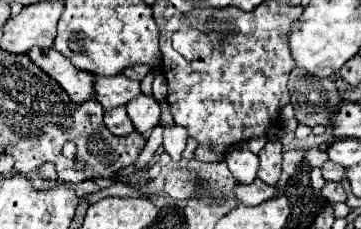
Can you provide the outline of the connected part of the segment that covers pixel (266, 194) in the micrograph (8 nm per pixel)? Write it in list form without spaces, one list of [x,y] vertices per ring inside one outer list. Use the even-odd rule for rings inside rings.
[[[256,178],[252,184],[236,184],[234,186],[234,198],[246,206],[256,206],[274,196],[276,196],[276,188],[264,184],[260,178]]]

